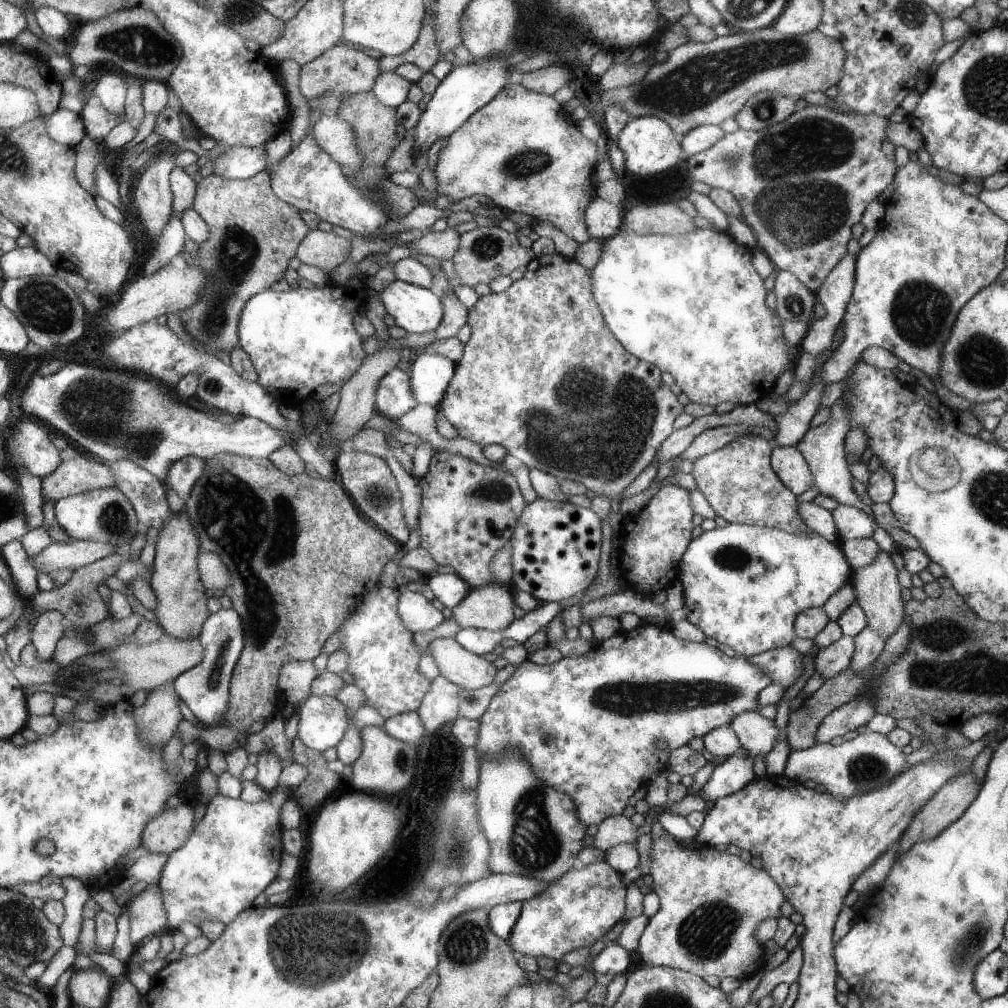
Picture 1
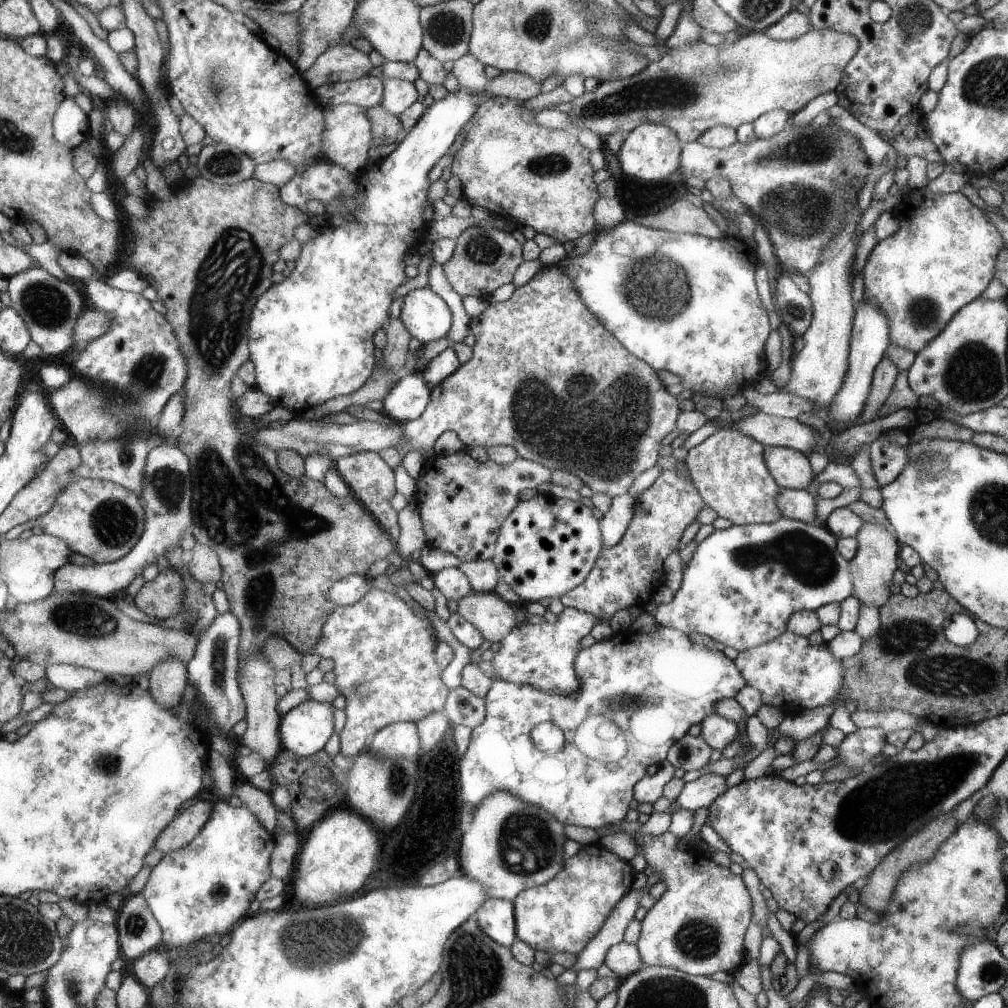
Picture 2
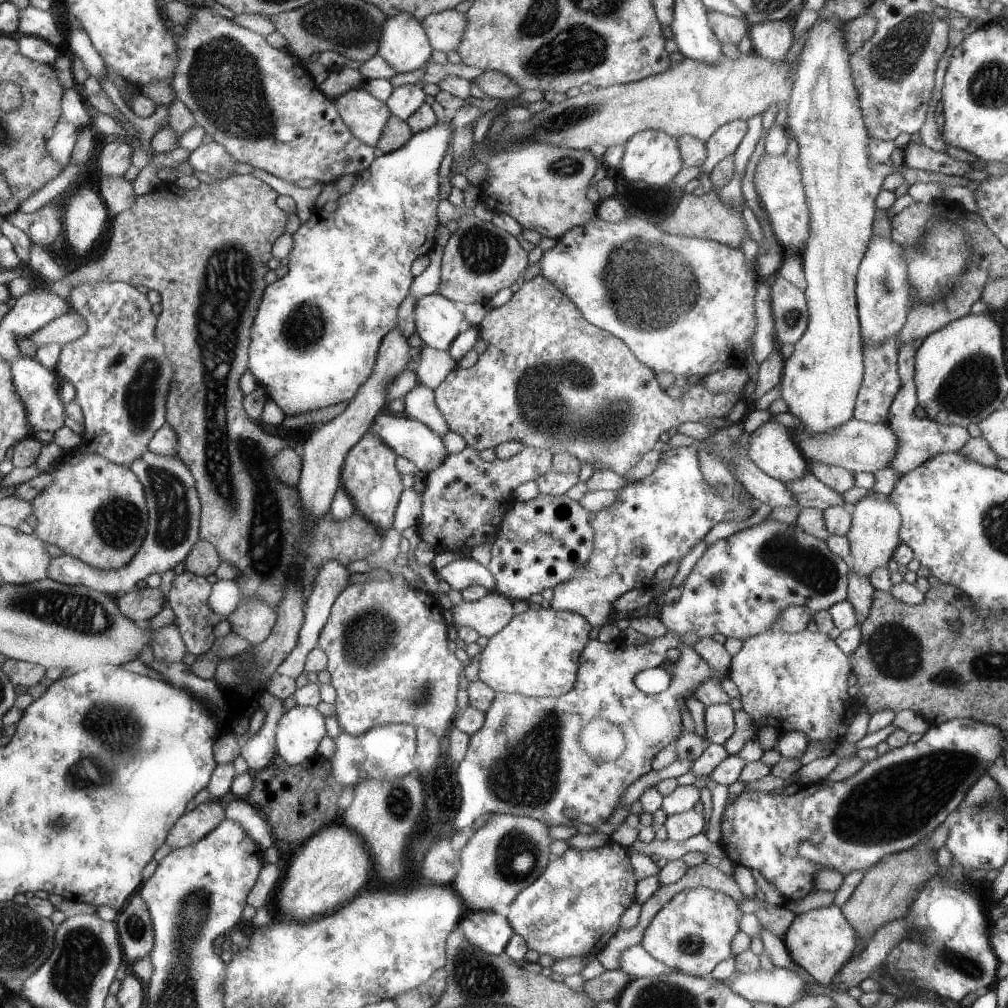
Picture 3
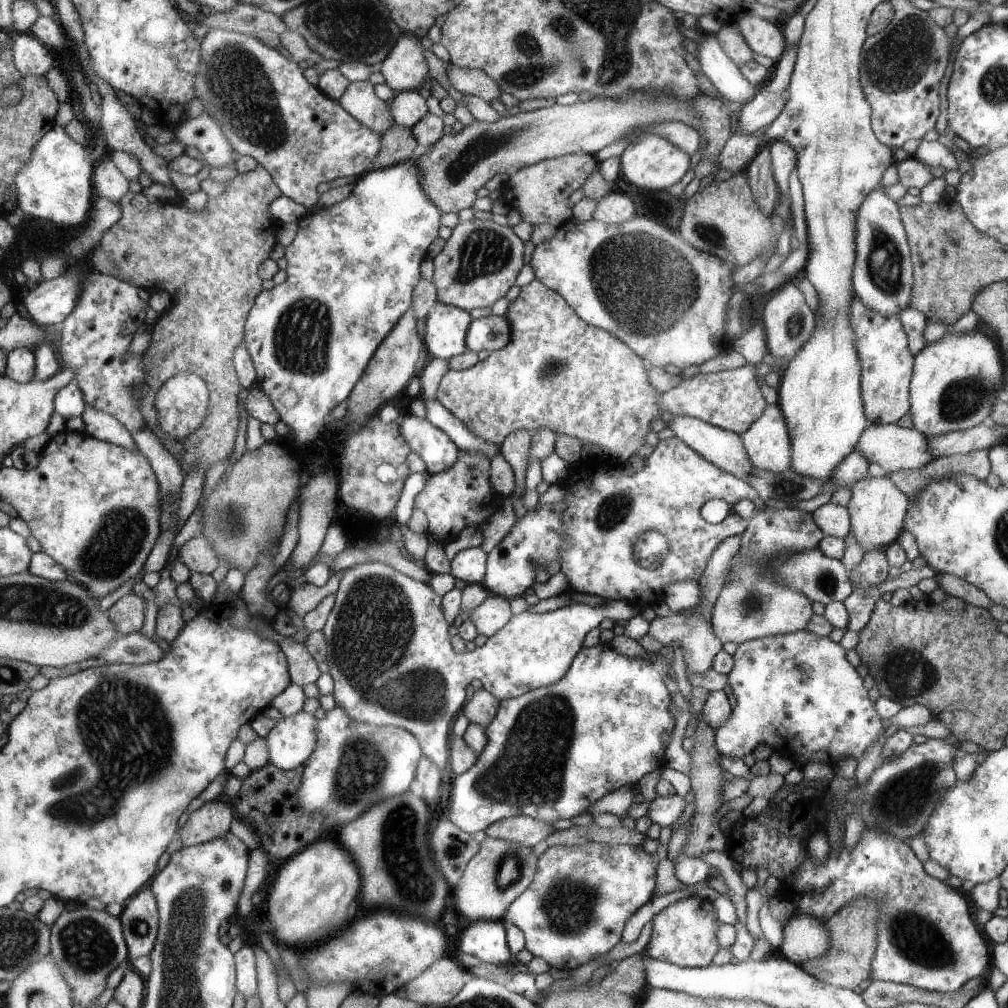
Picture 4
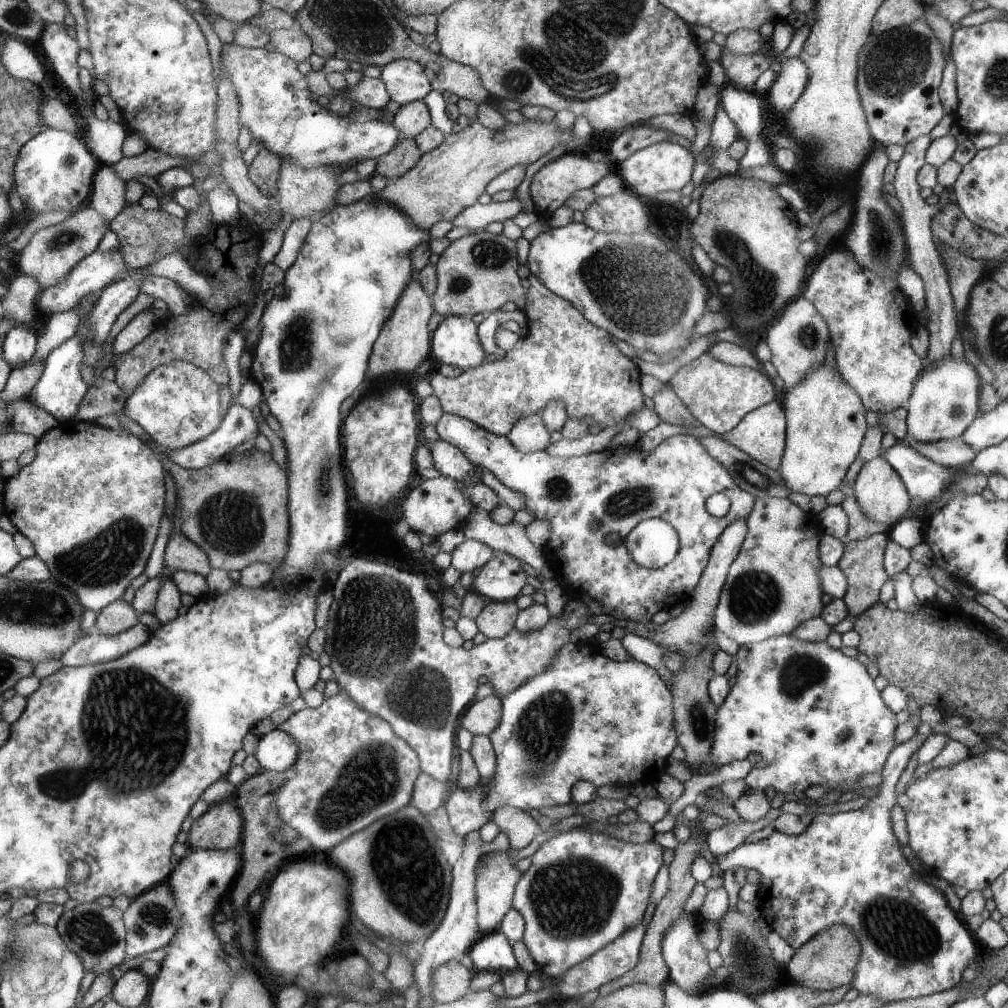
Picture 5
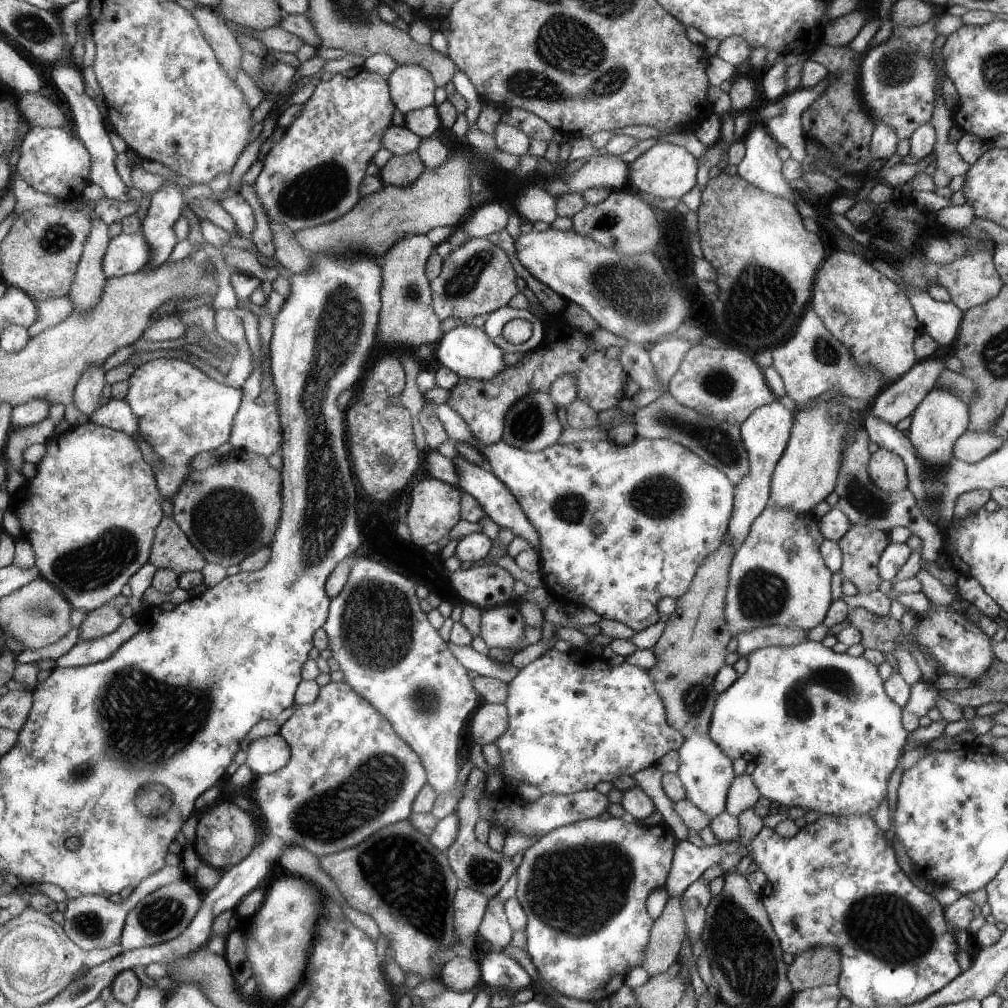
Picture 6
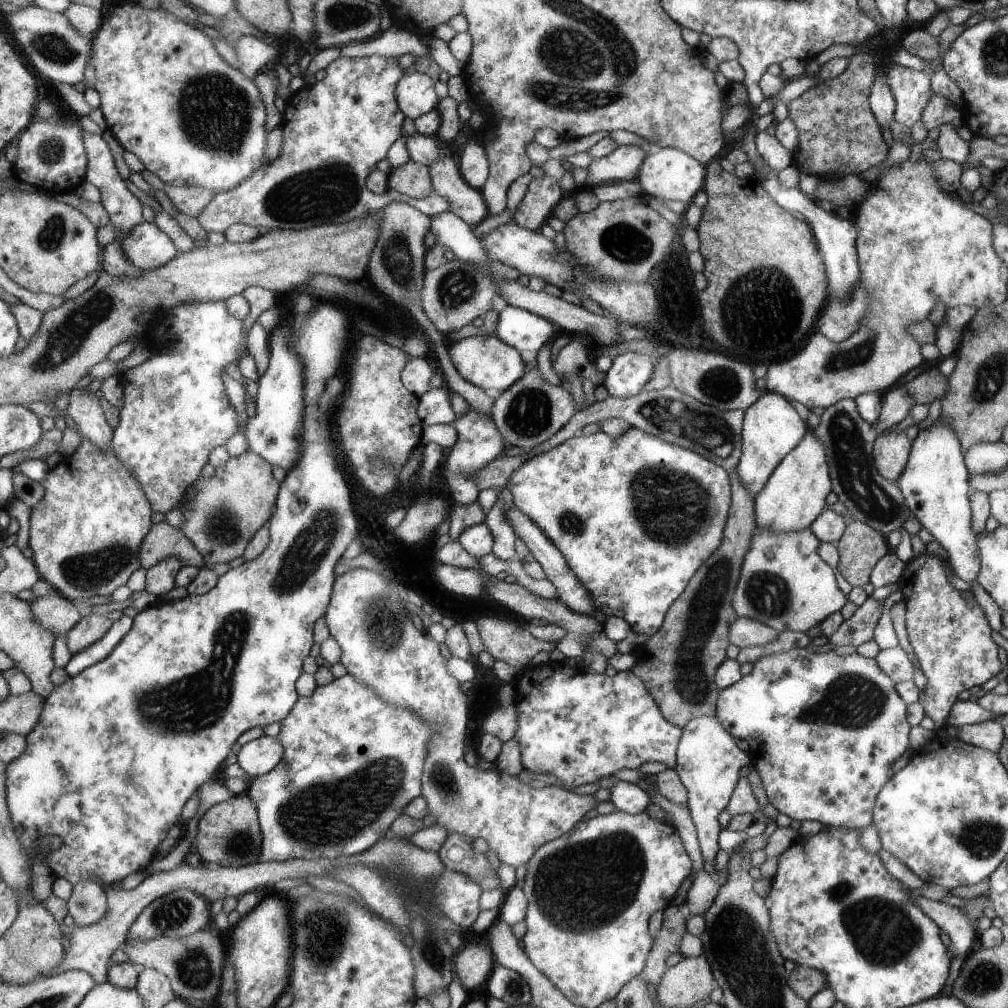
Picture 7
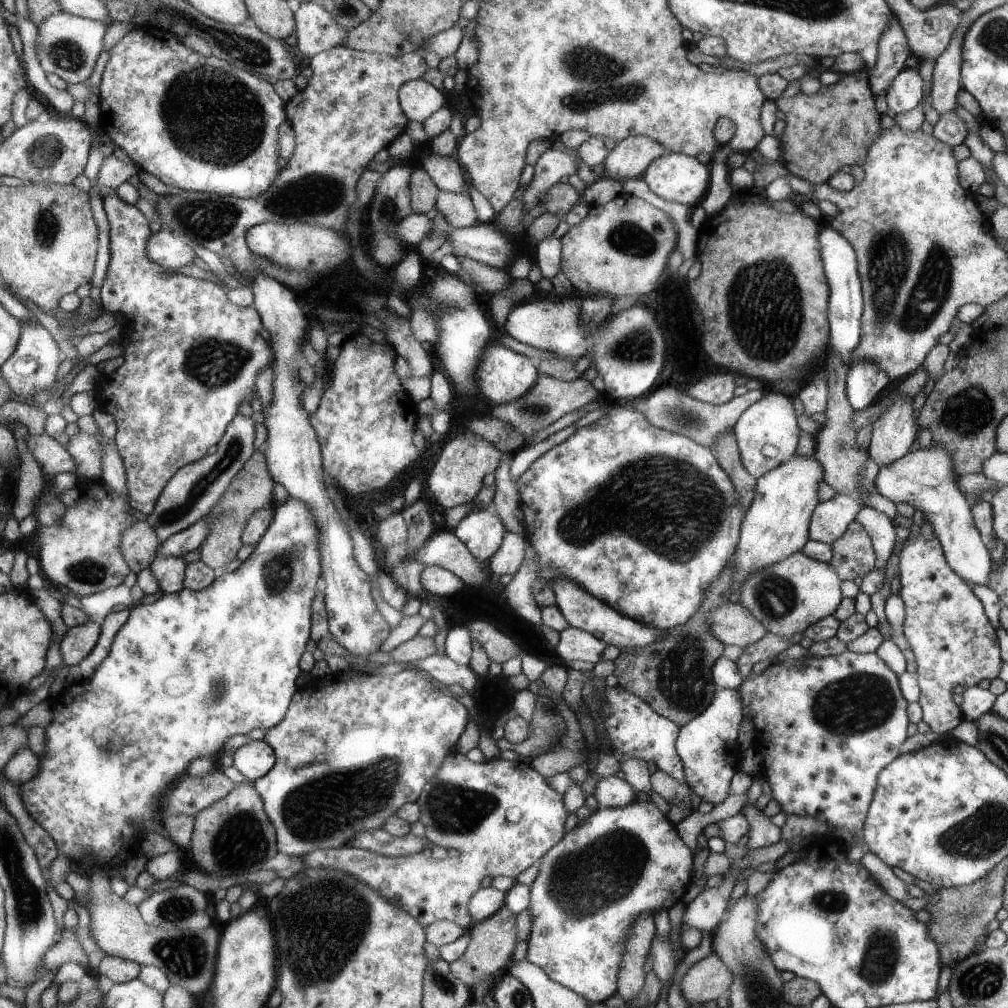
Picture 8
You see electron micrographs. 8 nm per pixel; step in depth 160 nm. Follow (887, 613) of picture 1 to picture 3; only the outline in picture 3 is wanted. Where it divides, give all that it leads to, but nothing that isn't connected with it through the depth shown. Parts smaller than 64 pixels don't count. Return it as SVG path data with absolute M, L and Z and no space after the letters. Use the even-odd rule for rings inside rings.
M868 490L870 493L858 500L850 511L850 527L845 536L848 540L848 565L859 576L869 578L875 569L885 567L889 558L895 552L900 539L900 524L902 518L897 506L886 496Z

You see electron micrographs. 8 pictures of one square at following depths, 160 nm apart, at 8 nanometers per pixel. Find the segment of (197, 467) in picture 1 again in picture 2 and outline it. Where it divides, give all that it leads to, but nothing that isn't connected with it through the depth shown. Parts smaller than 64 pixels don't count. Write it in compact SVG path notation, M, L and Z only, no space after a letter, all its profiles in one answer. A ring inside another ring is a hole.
M175 444L152 445L145 466L142 497L147 514L146 530L136 549L118 562L87 564L87 566L65 564L55 572L55 589L60 592L87 592L109 599L124 594L129 584L137 576L141 576L143 568L155 565L157 559L161 557L168 558L169 548L183 546L181 536L185 534L185 530L193 528L193 494L194 479L187 454Z

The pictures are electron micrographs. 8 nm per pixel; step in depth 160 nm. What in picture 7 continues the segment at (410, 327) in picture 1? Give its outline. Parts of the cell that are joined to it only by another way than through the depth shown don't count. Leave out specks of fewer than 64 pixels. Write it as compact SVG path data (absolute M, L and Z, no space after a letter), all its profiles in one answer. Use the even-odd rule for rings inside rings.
M495 334L473 335L455 341L450 345L448 353L455 370L469 384L483 390L487 390L487 388L505 390L524 374L524 362L521 360L518 350L505 344Z

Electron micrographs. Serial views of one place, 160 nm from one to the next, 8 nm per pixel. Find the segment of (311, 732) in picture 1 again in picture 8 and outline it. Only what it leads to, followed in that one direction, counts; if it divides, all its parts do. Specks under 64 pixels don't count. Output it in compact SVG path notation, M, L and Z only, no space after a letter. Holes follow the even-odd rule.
M265 739L248 740L234 752L233 758L233 766L245 776L245 780L253 783L277 764L276 750Z

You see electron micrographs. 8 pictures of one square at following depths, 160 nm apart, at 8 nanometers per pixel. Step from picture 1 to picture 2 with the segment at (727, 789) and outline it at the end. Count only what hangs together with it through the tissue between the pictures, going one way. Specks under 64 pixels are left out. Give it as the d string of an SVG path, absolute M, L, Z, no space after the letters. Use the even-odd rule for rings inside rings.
M704 773L693 780L693 782L687 782L677 798L672 801L678 809L686 809L694 811L702 807L708 807L710 803L719 794L722 794L725 790L725 778L723 776L717 776L713 773Z

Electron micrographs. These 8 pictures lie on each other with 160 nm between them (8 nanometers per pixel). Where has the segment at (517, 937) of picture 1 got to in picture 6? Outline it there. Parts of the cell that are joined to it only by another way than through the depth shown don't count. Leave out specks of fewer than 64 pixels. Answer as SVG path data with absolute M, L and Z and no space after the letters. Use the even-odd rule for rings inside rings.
M595 817L557 827L551 832L545 833L543 837L539 837L524 850L521 862L515 869L518 878L515 898L519 901L523 912L527 916L526 925L524 926L525 950L529 960L534 964L538 976L545 979L550 988L556 991L556 994L567 996L567 998L575 998L575 1000L589 1001L598 1006L624 984L624 980L631 968L640 966L644 960L645 948L647 948L652 928L652 919L646 911L646 898L651 890L664 886L668 870L671 869L676 845L677 840L674 832L663 822L650 827L625 822L622 817L610 817L607 820L599 820Z

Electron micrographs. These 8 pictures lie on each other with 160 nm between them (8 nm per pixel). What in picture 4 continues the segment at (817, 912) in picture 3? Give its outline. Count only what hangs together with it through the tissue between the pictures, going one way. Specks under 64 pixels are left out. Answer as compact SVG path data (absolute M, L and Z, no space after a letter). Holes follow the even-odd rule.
M799 913L782 924L781 945L777 954L796 965L821 956L830 943L824 923L813 915Z

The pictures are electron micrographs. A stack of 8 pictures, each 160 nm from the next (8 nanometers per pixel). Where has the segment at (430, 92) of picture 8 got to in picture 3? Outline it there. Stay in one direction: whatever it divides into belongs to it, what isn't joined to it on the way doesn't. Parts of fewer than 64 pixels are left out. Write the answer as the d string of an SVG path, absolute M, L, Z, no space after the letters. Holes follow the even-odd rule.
M405 11L384 22L379 54L397 74L413 72L429 62L434 48L424 24Z

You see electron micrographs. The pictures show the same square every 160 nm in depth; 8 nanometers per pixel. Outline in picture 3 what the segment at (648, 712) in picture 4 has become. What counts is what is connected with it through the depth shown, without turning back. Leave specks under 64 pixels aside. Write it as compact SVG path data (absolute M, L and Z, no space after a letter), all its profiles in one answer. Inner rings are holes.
M665 631L663 636L646 639L639 645L628 645L621 637L609 643L598 639L588 640L580 654L579 672L576 682L566 693L558 697L526 697L519 693L499 692L492 698L491 704L484 710L482 727L470 734L469 744L463 759L457 764L457 782L460 786L461 804L453 827L455 830L469 828L478 816L501 813L522 817L531 817L551 825L568 827L589 824L597 827L607 822L610 814L619 806L620 796L632 782L649 772L651 758L673 742L681 734L681 706L685 699L692 696L694 688L705 679L715 677L719 682L728 678L723 673L714 671L705 659L696 653L693 647L682 648L683 639L675 631ZM676 648L679 657L673 662L667 688L659 694L647 694L634 684L635 674L643 669L659 667L665 662L665 652ZM591 717L599 717L617 725L624 736L625 750L614 761L593 760L589 758L575 740L575 734L581 724ZM563 808L573 808L575 818L565 818Z

